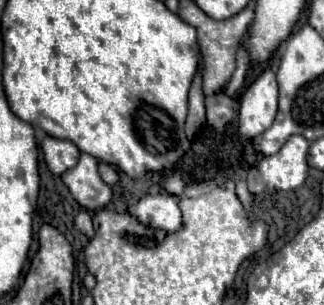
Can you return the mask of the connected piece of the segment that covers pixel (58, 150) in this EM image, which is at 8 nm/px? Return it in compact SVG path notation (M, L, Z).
M50 136L42 140L42 152L52 174L64 174L66 170L74 168L80 158L80 150L72 142L56 140Z

